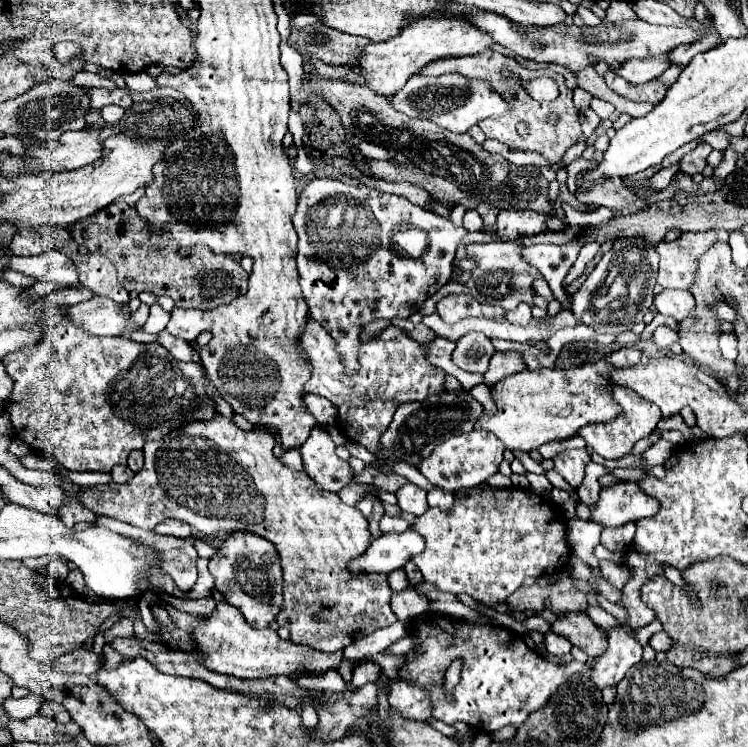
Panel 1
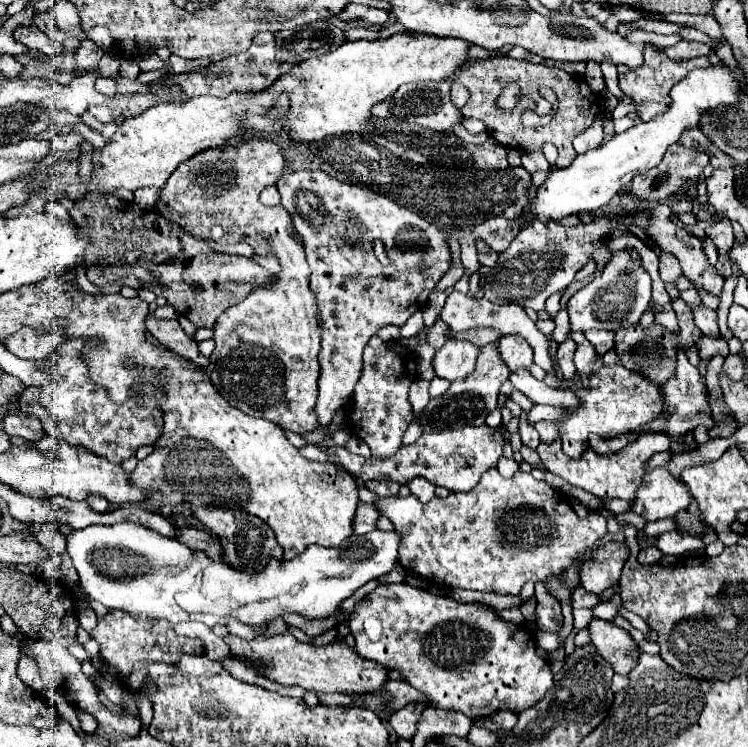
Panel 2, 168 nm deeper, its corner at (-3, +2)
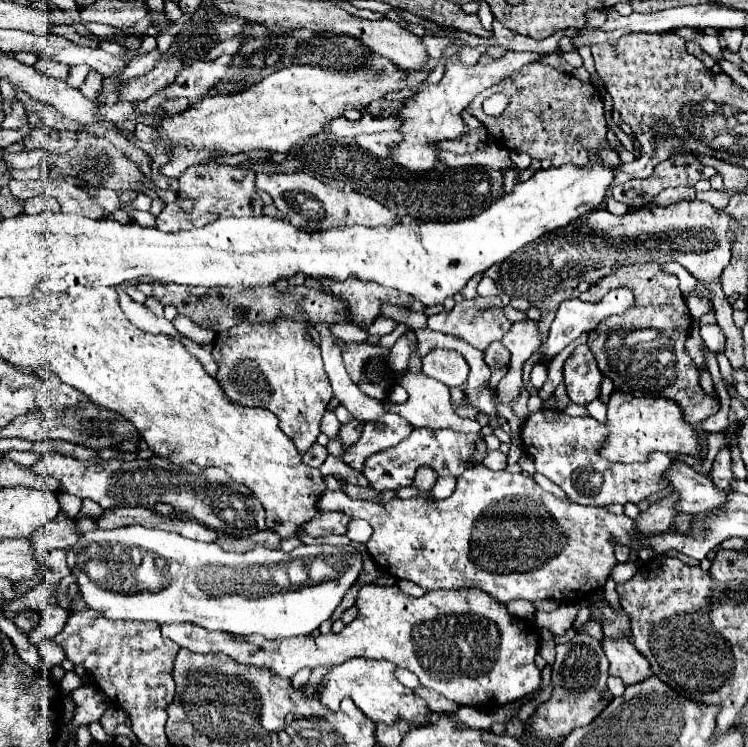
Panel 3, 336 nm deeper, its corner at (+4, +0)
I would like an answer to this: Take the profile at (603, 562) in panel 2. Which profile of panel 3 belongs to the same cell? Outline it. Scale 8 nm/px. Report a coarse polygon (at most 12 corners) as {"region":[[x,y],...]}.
{"region":[[677,497],[655,501],[635,519],[641,535],[665,531],[679,515]]}

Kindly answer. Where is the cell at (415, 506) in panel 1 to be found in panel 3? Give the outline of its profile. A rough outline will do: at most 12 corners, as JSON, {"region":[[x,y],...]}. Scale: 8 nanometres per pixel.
{"region":[[427,465],[417,469],[415,489],[431,489],[437,473]]}

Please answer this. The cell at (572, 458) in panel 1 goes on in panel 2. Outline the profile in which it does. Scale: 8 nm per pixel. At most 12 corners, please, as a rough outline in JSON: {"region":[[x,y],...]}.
{"region":[[560,434],[538,445],[548,471],[596,497],[632,499],[644,463],[670,449],[666,435],[642,435],[614,455],[580,459]]}

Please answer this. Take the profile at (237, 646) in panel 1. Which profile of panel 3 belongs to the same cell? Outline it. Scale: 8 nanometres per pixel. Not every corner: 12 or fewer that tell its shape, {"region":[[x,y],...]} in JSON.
{"region":[[345,661],[319,701],[345,697],[375,723],[427,725],[431,709],[387,661]]}

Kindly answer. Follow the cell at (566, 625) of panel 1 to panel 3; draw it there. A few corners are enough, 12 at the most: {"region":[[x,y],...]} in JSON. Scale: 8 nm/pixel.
{"region":[[601,641],[609,675],[635,685],[651,677],[649,661],[627,641]]}

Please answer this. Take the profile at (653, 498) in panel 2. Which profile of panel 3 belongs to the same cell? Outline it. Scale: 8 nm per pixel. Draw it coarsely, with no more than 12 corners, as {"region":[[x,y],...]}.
{"region":[[679,463],[669,485],[687,515],[721,509],[727,491],[709,477]]}

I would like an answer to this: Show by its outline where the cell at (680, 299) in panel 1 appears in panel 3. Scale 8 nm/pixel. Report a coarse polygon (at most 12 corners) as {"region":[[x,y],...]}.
{"region":[[703,325],[701,337],[711,353],[725,351],[719,325]]}

